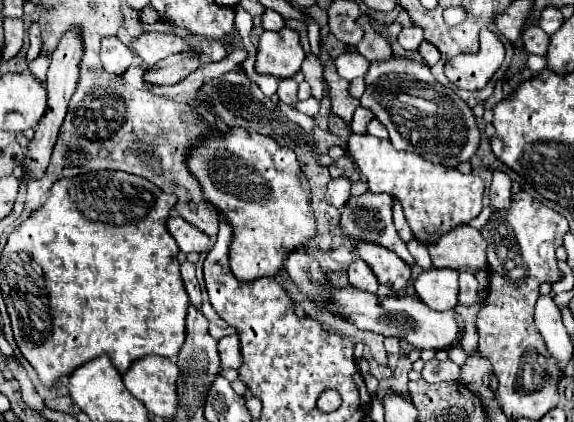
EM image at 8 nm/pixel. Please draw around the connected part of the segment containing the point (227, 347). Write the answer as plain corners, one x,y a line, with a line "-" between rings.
236,334
218,340
218,352
220,352
222,368
240,368
240,366
242,366
240,340
238,340

